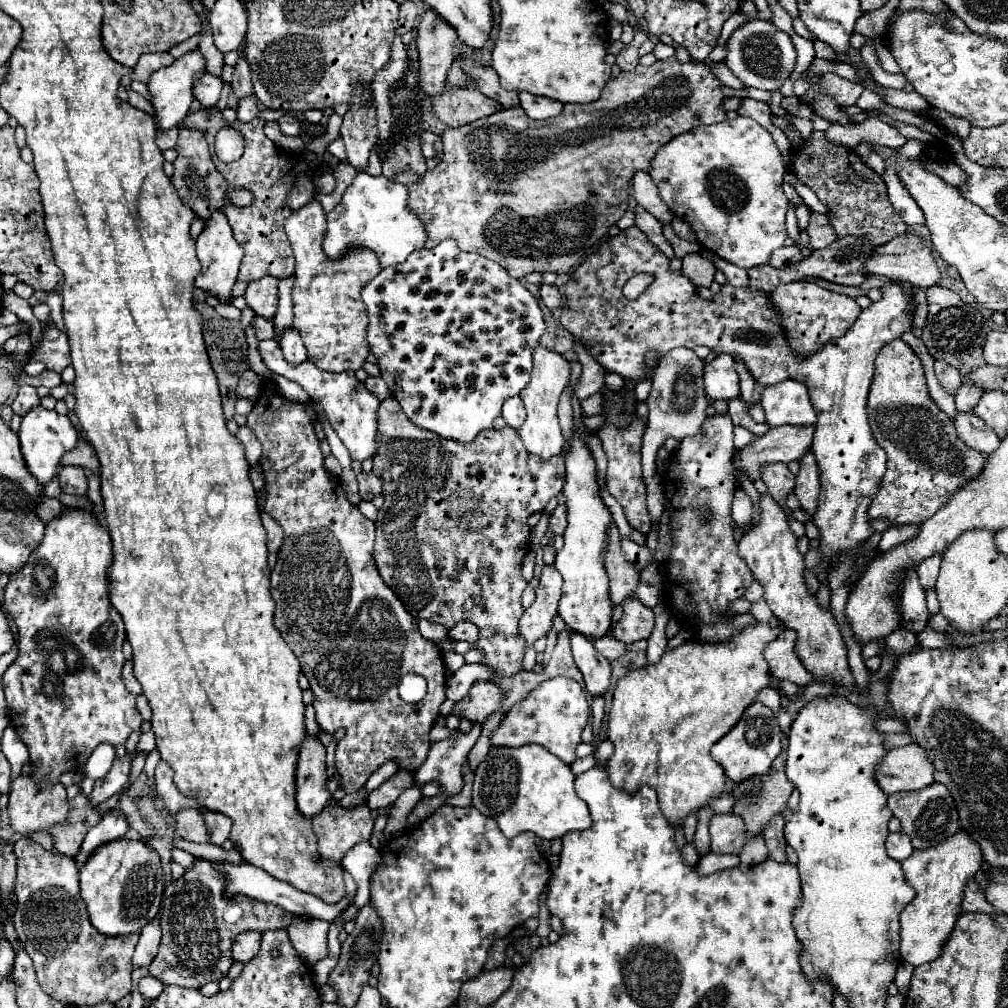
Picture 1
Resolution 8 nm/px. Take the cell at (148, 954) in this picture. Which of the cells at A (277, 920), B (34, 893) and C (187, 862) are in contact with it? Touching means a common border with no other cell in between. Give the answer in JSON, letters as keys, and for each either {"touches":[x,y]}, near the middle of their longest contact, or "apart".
{"A":{"touches":[159,943]},"B":{"touches":[134,950]},"C":"apart"}

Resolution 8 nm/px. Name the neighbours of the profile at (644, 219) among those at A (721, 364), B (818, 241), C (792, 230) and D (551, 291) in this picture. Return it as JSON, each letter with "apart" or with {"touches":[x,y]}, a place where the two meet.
{"A":"apart","B":"apart","C":"apart","D":"apart"}

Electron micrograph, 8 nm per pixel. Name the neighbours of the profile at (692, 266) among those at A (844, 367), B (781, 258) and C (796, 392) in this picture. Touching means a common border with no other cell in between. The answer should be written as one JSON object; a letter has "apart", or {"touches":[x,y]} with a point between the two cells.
{"A":{"touches":[689,279]},"B":"apart","C":"apart"}

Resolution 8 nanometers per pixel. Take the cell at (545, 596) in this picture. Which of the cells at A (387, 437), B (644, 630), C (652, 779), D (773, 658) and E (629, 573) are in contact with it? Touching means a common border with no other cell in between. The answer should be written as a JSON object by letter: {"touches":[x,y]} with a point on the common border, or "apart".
{"A":{"touches":[519,631]},"B":"apart","C":"apart","D":"apart","E":"apart"}

